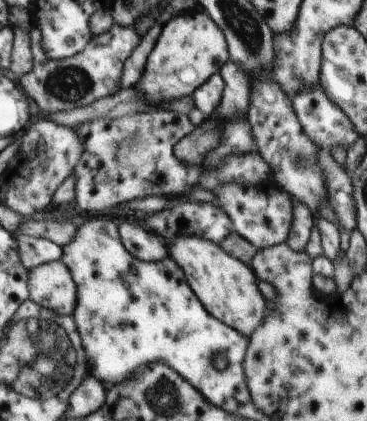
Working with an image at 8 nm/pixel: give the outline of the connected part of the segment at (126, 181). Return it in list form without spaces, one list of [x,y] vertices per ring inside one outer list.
[[[157,109],[153,111],[134,112],[123,117],[113,119],[99,118],[89,123],[73,128],[84,139],[84,152],[76,163],[73,174],[76,179],[74,183],[75,203],[88,213],[88,211],[101,211],[109,209],[113,205],[124,204],[129,200],[135,200],[145,196],[162,195],[177,197],[185,195],[187,191],[199,187],[201,189],[200,175],[209,168],[216,166],[225,156],[256,151],[256,139],[252,137],[252,126],[248,124],[245,116],[240,116],[227,124],[222,124],[222,141],[220,145],[212,150],[204,158],[200,166],[185,165],[175,156],[175,145],[181,139],[193,133],[196,127],[189,122],[187,114]]]

